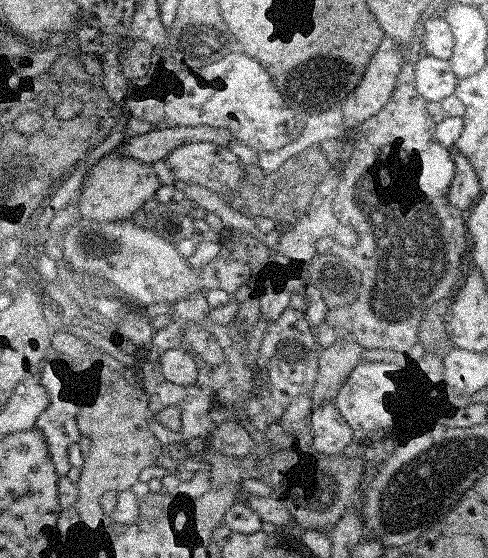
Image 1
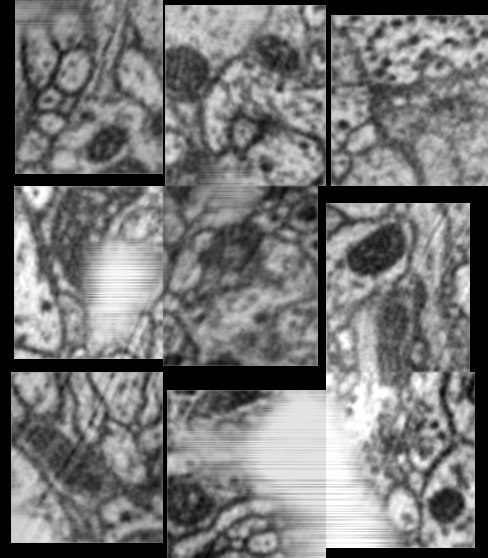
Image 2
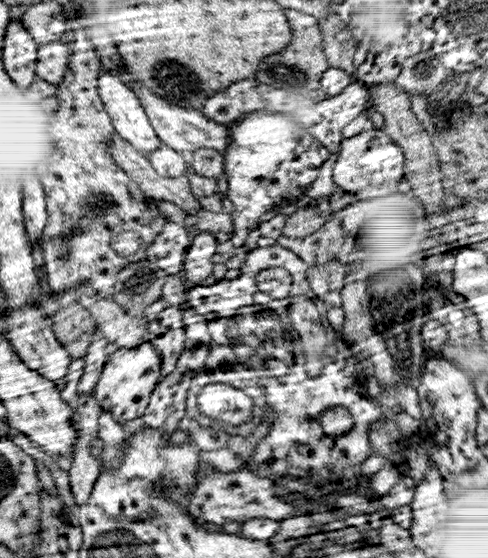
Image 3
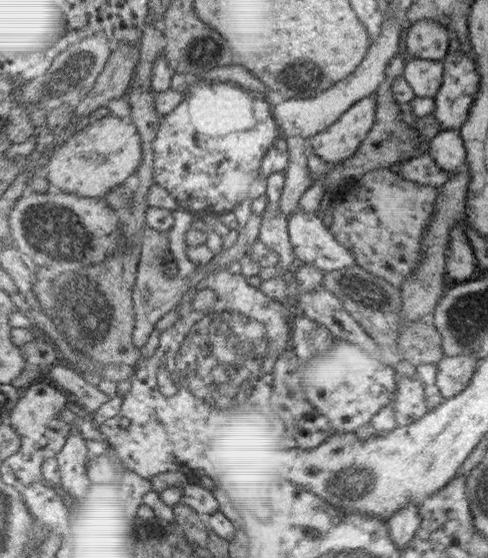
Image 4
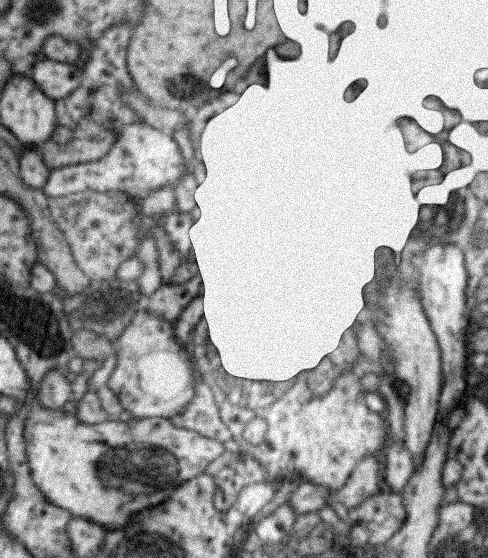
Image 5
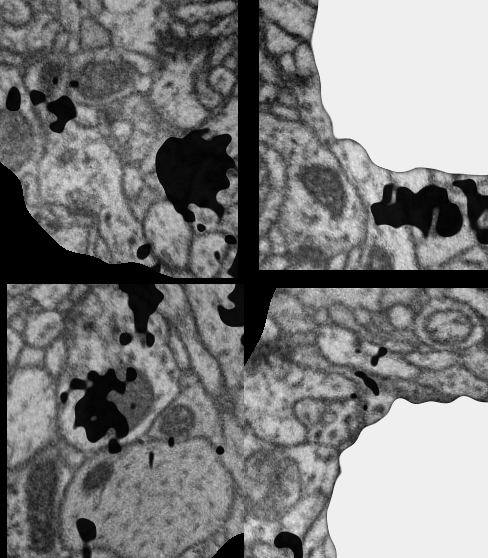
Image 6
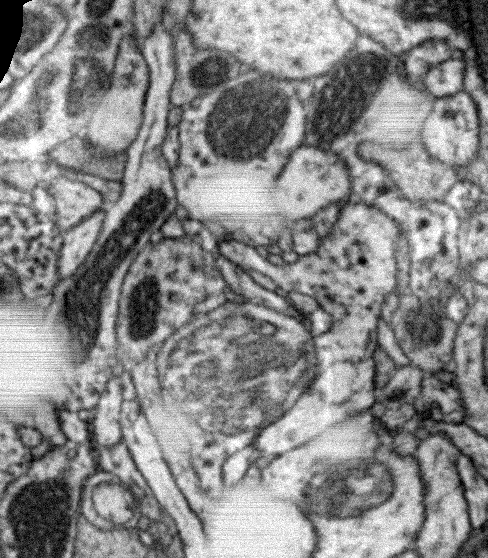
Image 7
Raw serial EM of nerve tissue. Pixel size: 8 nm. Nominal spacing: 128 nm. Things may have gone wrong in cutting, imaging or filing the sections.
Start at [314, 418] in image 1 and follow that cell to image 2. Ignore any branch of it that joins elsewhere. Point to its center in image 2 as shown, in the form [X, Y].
[154, 391]

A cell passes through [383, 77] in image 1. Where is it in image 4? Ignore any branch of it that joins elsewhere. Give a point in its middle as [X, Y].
[336, 145]

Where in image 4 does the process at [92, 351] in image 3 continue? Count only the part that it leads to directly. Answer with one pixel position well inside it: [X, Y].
[410, 399]

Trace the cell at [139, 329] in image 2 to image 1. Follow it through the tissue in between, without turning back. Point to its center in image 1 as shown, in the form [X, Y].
[336, 361]

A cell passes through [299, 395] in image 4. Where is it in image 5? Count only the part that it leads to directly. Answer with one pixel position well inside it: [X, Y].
[201, 416]

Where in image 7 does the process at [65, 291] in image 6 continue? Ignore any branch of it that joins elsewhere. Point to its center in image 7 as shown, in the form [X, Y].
[349, 280]

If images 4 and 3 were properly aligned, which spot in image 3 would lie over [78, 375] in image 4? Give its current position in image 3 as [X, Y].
[410, 359]

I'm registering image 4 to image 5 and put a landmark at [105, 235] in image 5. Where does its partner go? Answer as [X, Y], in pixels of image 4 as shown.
[379, 232]

